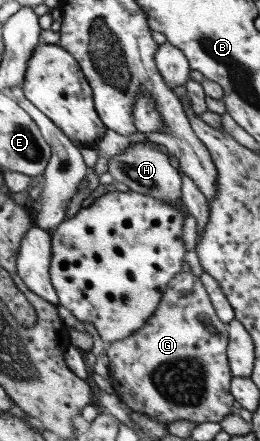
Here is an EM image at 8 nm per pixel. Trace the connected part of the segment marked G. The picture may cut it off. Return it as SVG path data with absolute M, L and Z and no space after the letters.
M179 272L168 281L149 319L126 338L105 347L114 394L124 400L130 410L154 418L163 425L180 419L197 424L220 422L236 408L229 391L231 373L225 353L226 345L226 324L216 316L201 280L192 273Z

